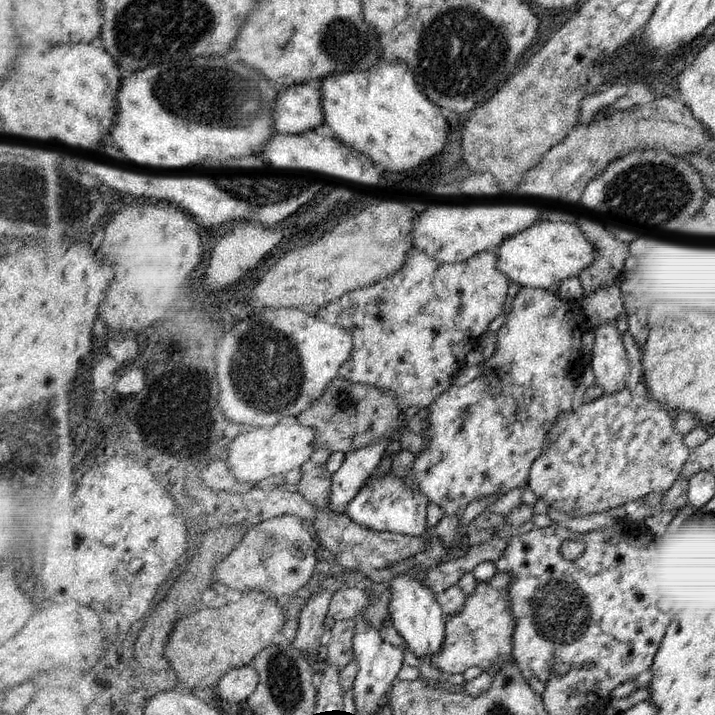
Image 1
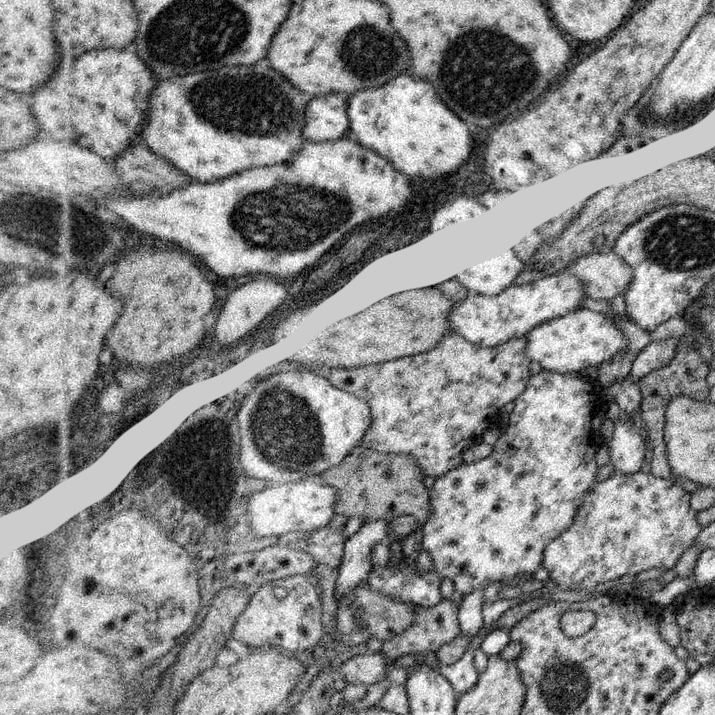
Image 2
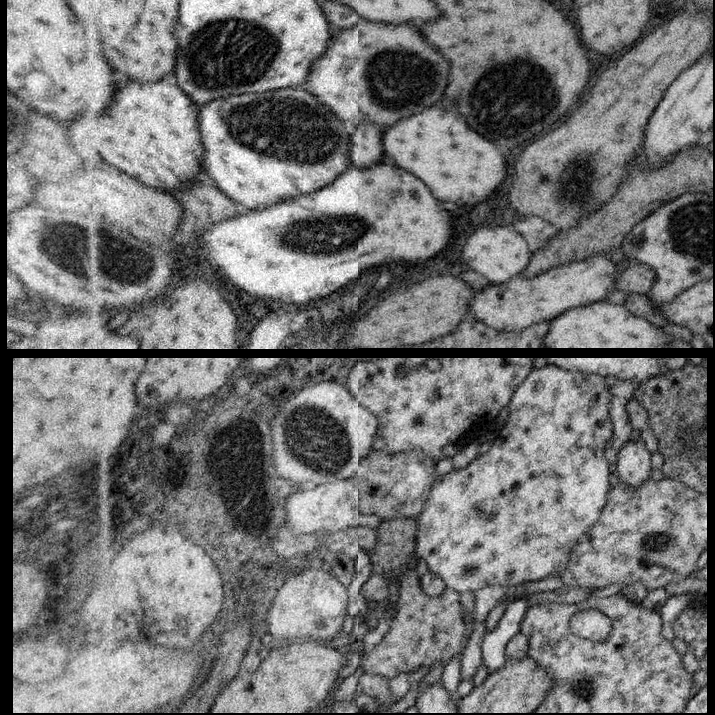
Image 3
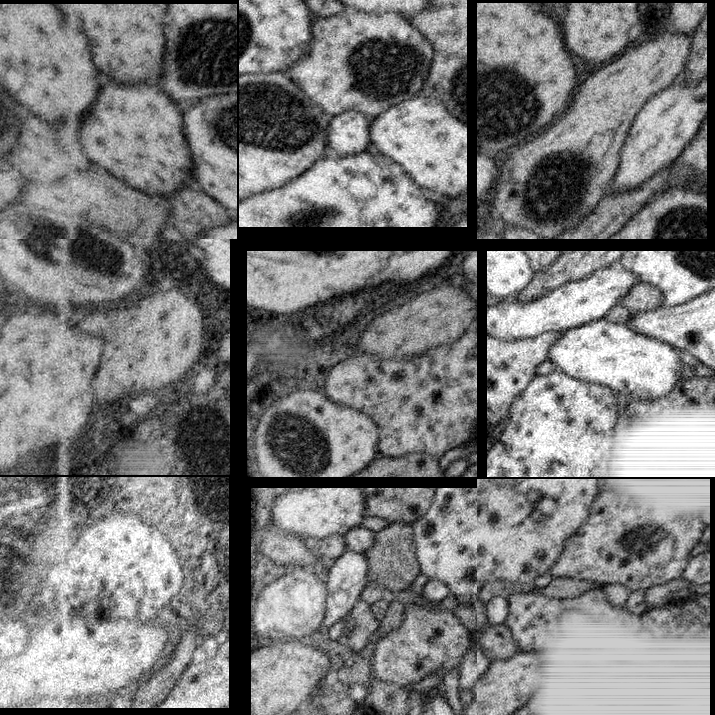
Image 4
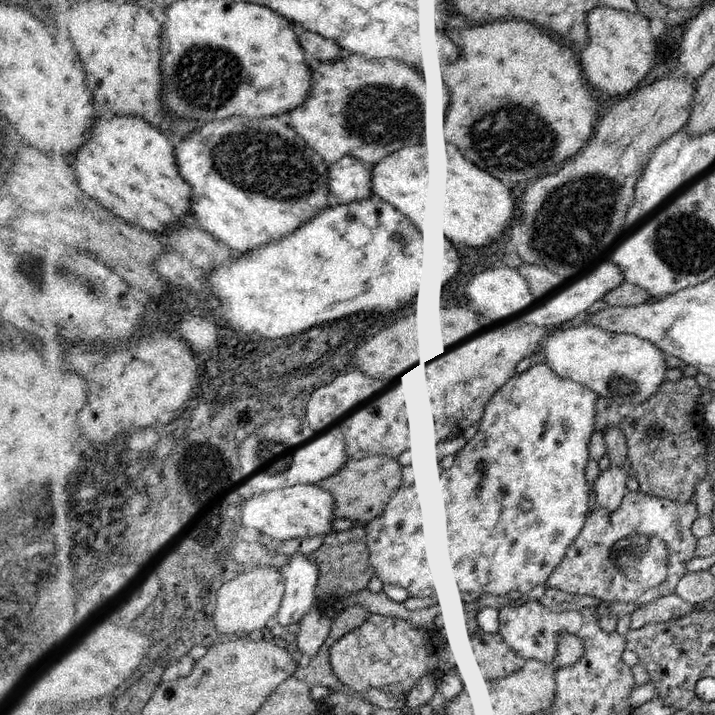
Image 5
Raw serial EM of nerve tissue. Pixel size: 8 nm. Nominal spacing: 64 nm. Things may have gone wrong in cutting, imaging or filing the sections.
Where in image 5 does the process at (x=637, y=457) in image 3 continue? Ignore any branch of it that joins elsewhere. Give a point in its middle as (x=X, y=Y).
(x=610, y=488)

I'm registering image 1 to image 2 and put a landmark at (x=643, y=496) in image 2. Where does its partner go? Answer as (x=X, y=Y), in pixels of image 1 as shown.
(x=632, y=421)

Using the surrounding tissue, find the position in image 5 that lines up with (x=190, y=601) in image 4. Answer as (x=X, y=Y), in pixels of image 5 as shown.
(x=164, y=612)

